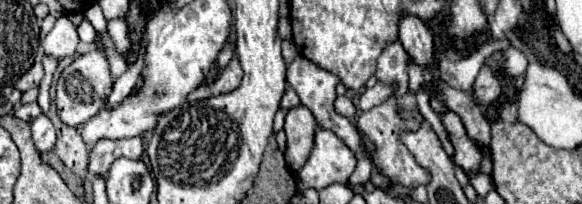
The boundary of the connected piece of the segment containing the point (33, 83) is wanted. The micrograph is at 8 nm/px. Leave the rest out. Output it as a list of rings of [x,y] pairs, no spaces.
[[[36,60],[36,64],[32,64],[32,68],[16,82],[16,88],[18,88],[20,92],[26,92],[26,90],[30,90],[30,88],[36,88],[36,86],[40,84],[42,76],[44,76],[42,64],[40,64],[40,60]]]

